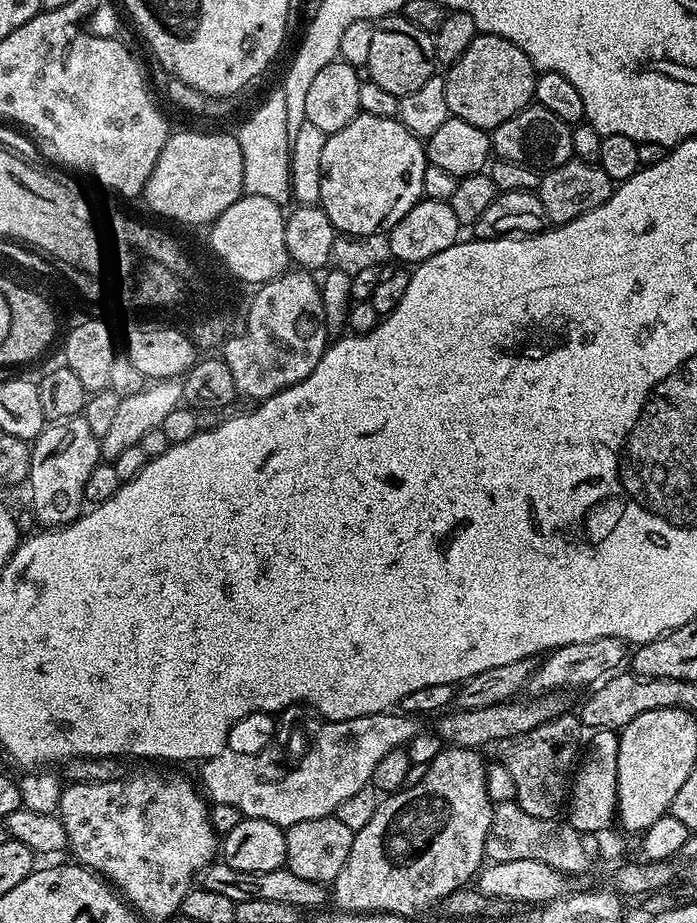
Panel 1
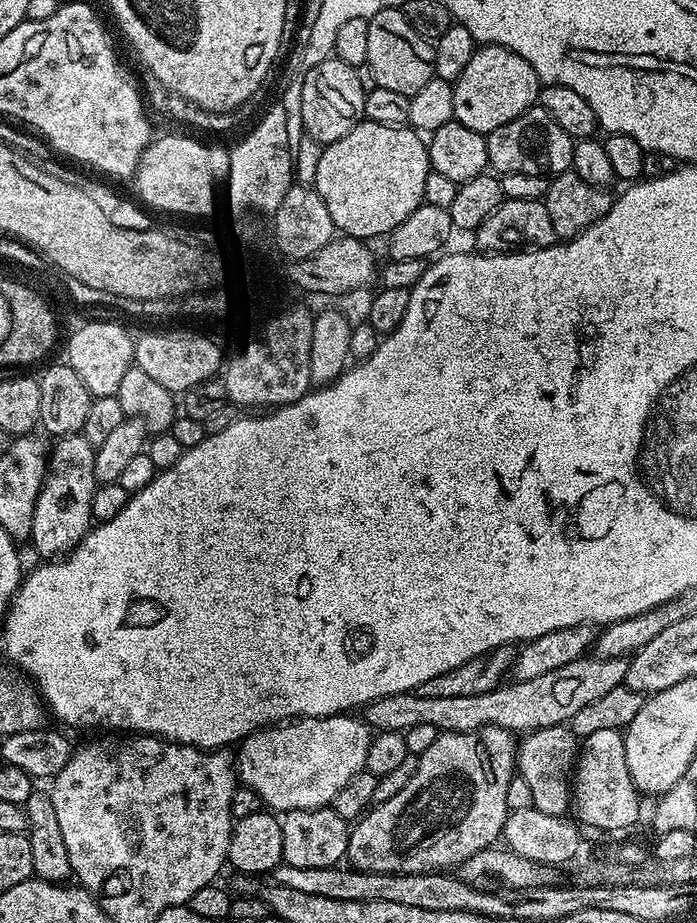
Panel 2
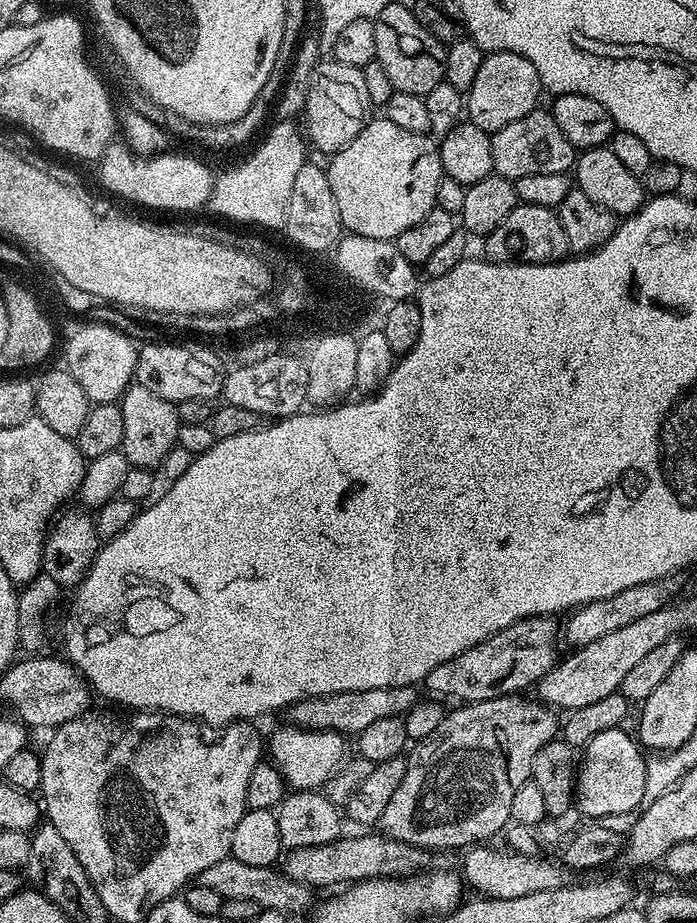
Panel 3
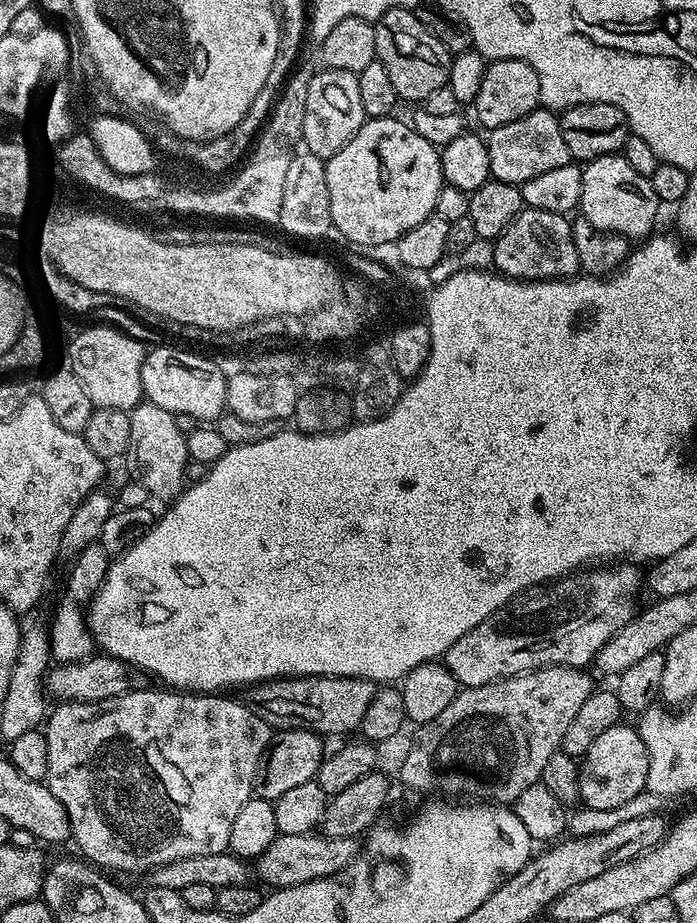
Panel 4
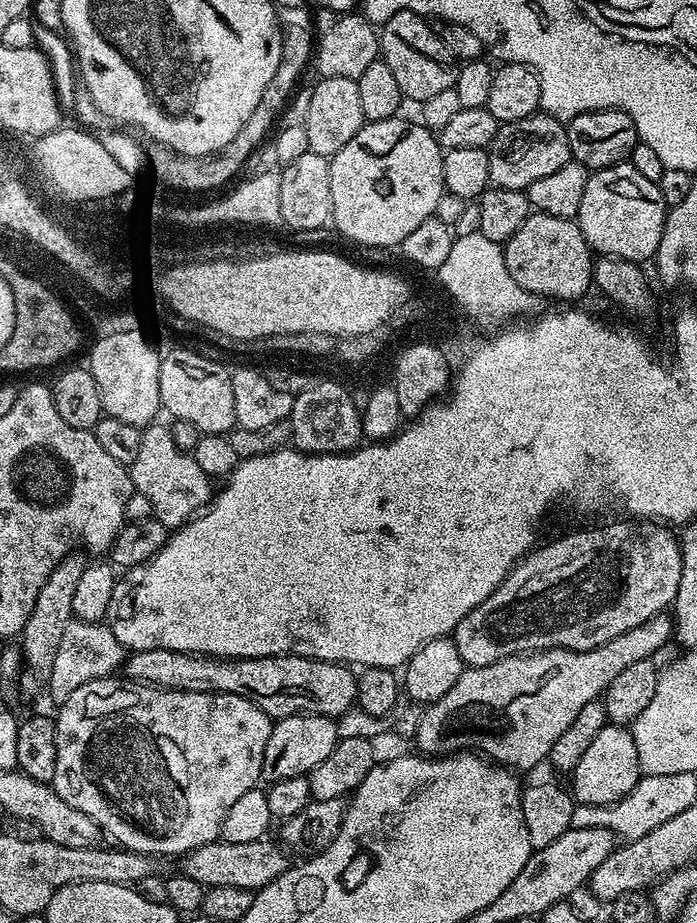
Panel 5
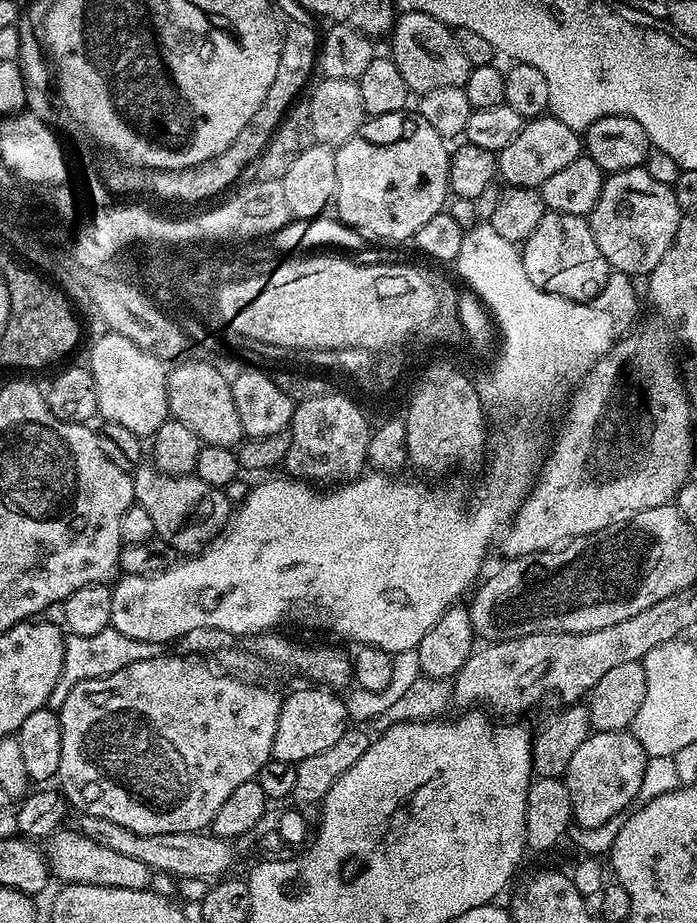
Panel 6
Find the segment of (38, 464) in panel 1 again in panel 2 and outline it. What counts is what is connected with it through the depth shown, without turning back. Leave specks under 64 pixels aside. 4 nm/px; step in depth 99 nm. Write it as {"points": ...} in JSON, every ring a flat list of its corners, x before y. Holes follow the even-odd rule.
{"points":[[83,434,61,436,55,441,48,461,48,474,36,499,30,544,45,561,52,562,63,558,80,543,87,532,94,527,92,499,98,487,94,474,95,447]]}

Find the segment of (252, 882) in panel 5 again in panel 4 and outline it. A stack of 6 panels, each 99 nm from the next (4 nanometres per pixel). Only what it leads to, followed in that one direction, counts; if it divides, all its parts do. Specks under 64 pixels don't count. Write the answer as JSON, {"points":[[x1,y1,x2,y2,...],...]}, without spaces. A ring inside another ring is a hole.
{"points":[[277,834,274,842,254,861,254,872,260,875,261,885,269,884,269,889,293,888,302,886,302,882,314,882,341,872,350,861,356,858,357,837,334,838,323,834]]}

